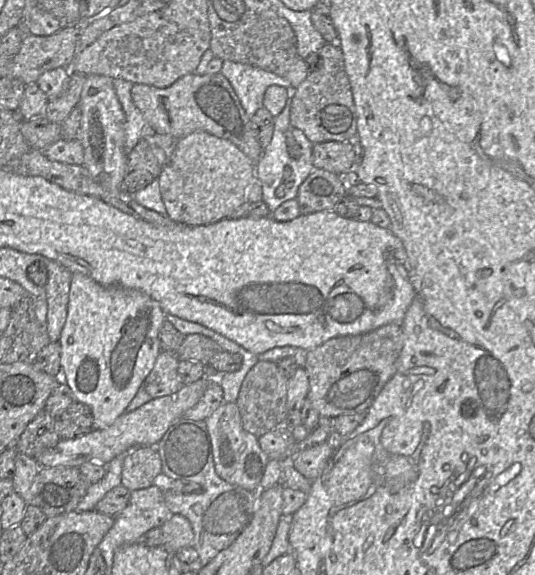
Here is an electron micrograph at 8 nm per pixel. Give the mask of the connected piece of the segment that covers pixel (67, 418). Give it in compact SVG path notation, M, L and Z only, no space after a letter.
M74 401L56 420L56 431L61 439L73 439L91 432L93 412L90 406Z

